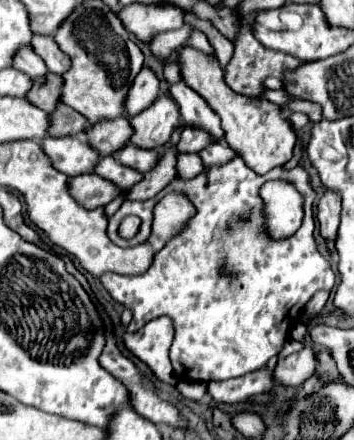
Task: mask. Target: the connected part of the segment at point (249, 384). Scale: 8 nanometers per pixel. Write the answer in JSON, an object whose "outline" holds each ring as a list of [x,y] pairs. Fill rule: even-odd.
{"outline":[[[273,357],[271,363],[267,363],[267,369],[247,373],[239,379],[229,379],[229,381],[209,381],[207,383],[207,393],[213,397],[217,403],[239,403],[245,401],[253,395],[259,395],[263,391],[269,391],[273,383],[273,367],[277,363],[277,357]]]}

